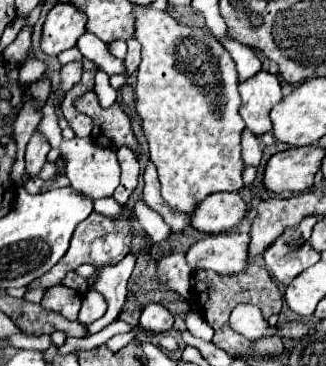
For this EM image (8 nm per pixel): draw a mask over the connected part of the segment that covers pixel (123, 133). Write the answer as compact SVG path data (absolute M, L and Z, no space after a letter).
M86 92L78 102L76 108L84 114L88 114L94 122L92 140L104 148L118 148L120 144L130 146L134 152L138 150L138 142L132 134L130 116L120 108L120 104L110 106L108 110L102 110L98 106L98 98L94 92Z

